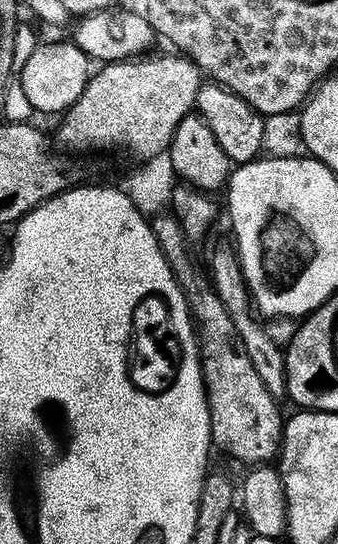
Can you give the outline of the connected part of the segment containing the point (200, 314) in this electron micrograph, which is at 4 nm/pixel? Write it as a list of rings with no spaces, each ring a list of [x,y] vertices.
[[[162,210],[155,213],[149,223],[169,270],[185,296],[195,324],[202,380],[209,406],[211,443],[246,463],[246,466],[271,463],[279,455],[284,425],[284,416],[280,414],[277,399],[268,392],[256,373],[245,345],[214,291],[207,271],[201,263],[199,266],[196,262],[192,254],[193,245],[187,240],[174,215]]]

